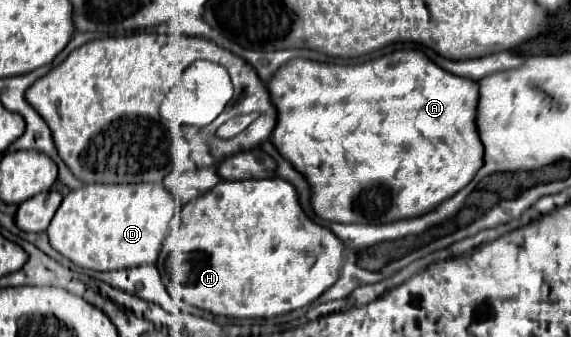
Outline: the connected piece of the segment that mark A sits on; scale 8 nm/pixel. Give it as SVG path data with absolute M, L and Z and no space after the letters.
M402 49L362 65L334 65L334 63L318 63L310 59L294 59L282 65L278 73L274 73L274 77L268 83L268 91L278 111L278 123L272 133L272 141L282 153L282 157L286 157L308 179L312 187L310 203L320 219L334 221L334 223L390 223L398 219L418 217L436 209L446 199L454 197L462 187L466 187L472 181L472 177L484 165L484 145L478 137L478 127L474 121L476 107L478 107L478 83L440 69L422 51Z

